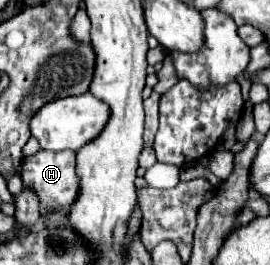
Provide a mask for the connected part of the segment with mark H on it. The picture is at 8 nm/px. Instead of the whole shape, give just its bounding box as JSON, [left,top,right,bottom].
[22,151,80,217]

